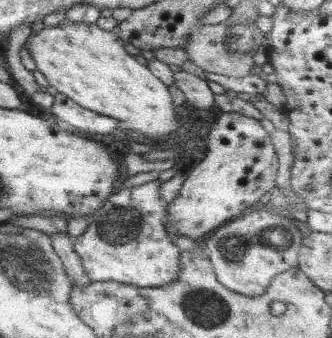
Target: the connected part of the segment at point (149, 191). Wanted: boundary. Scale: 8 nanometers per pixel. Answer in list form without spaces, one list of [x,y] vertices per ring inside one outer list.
[[[158,180],[150,181],[150,183],[144,183],[144,185],[138,185],[138,187],[123,188],[120,186],[110,196],[110,199],[102,207],[100,207],[96,213],[93,213],[94,221],[90,223],[84,233],[82,233],[82,235],[79,237],[73,238],[74,253],[81,259],[83,270],[90,278],[91,282],[113,281],[123,284],[135,285],[141,288],[154,289],[172,283],[180,275],[180,249],[178,249],[178,247],[176,247],[176,245],[170,241],[168,235],[166,235],[167,231],[165,229],[164,219],[167,213],[167,209],[165,208],[164,200],[160,197],[160,186],[162,186],[162,182]]]

